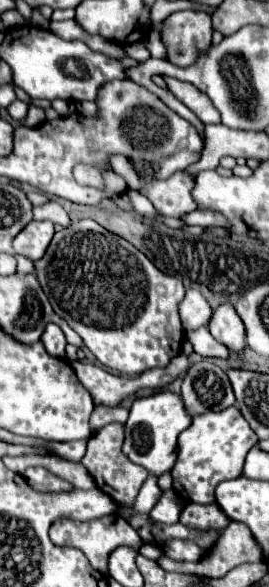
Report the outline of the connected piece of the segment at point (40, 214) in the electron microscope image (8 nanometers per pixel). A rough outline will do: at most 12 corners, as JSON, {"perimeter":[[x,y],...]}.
{"perimeter":[[57,201],[35,207],[37,221],[49,219],[63,227],[71,223]]}

